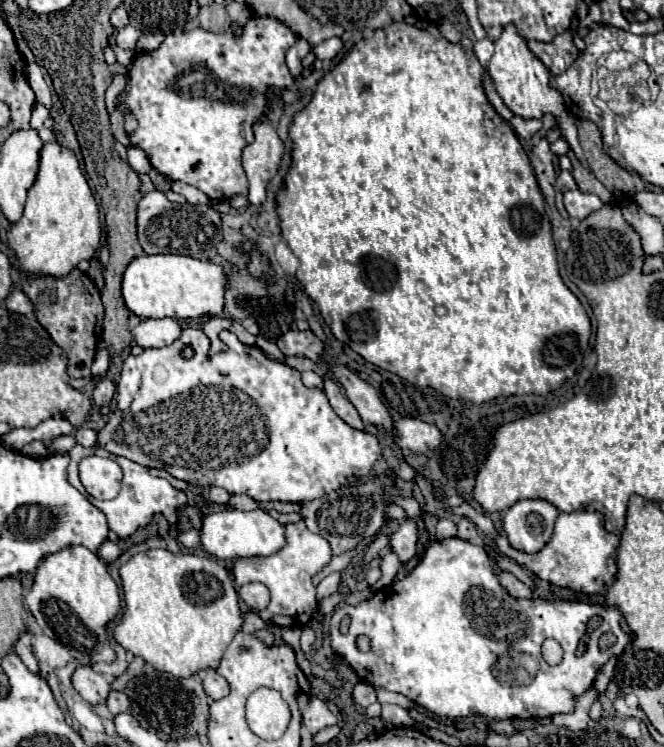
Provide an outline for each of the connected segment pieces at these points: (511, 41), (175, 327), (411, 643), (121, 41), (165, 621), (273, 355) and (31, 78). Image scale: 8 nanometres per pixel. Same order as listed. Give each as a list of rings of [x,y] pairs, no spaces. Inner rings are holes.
[[[508,24],[502,30],[502,36],[494,42],[496,50],[494,56],[488,62],[488,74],[494,82],[494,88],[498,92],[498,96],[504,100],[504,104],[518,116],[522,118],[542,118],[544,114],[552,114],[558,120],[558,126],[562,130],[562,136],[566,138],[566,142],[570,144],[570,148],[574,150],[576,158],[580,160],[582,166],[586,166],[586,158],[584,152],[578,144],[576,138],[576,124],[572,120],[572,116],[566,112],[564,102],[562,102],[562,94],[550,86],[550,70],[532,54],[532,50],[526,44],[526,38],[522,38],[516,30],[516,26]]]
[[[160,318],[160,320],[142,320],[134,330],[132,336],[140,348],[162,348],[178,340],[182,334],[180,324],[174,318]]]
[[[454,536],[454,538],[444,538],[444,540],[432,542],[432,544],[426,548],[426,552],[424,552],[422,560],[418,562],[418,566],[416,566],[404,580],[398,580],[398,582],[394,582],[394,584],[390,584],[390,586],[386,586],[386,588],[374,592],[372,598],[368,598],[368,600],[356,604],[356,606],[342,604],[340,610],[334,612],[334,618],[336,618],[336,614],[338,614],[338,622],[340,622],[342,616],[350,616],[350,626],[348,626],[348,632],[342,634],[338,628],[334,628],[336,624],[332,622],[332,630],[334,630],[334,632],[330,634],[330,636],[332,636],[332,642],[330,642],[330,644],[332,644],[332,650],[334,650],[336,654],[344,656],[344,660],[346,660],[346,662],[352,666],[352,670],[358,674],[360,682],[370,684],[370,686],[376,686],[376,688],[390,690],[390,692],[400,692],[400,694],[404,694],[406,698],[410,698],[412,702],[416,702],[418,706],[422,706],[422,708],[426,708],[426,710],[430,710],[432,714],[442,716],[442,718],[464,718],[464,716],[480,714],[480,716],[490,716],[490,718],[496,718],[496,720],[506,720],[506,718],[534,718],[534,716],[544,718],[544,716],[554,716],[554,714],[558,714],[558,712],[572,712],[572,710],[574,710],[574,698],[580,696],[582,692],[586,692],[586,688],[592,686],[592,682],[594,682],[596,672],[600,670],[600,666],[606,664],[608,658],[610,658],[612,654],[620,654],[620,652],[624,650],[624,646],[630,642],[630,634],[626,634],[626,632],[622,630],[622,626],[620,626],[622,616],[620,616],[620,612],[614,610],[614,608],[606,608],[606,606],[598,606],[598,604],[586,604],[586,602],[564,602],[564,600],[546,602],[546,600],[540,600],[540,598],[536,598],[536,600],[516,600],[516,598],[512,598],[512,596],[500,586],[498,576],[494,574],[494,568],[490,566],[490,558],[488,558],[486,550],[484,550],[482,546],[474,546],[474,544],[470,544],[468,540],[462,540],[462,538],[456,538],[456,536]],[[606,632],[612,632],[612,634],[618,638],[618,642],[616,642],[614,646],[610,646],[608,650],[602,652],[602,650],[598,648],[598,640],[600,640],[600,636],[606,634]],[[358,636],[368,636],[368,638],[370,638],[370,642],[372,642],[372,650],[370,650],[370,652],[364,654],[364,652],[358,650],[358,646],[356,646],[356,638],[358,638]],[[546,638],[556,638],[558,644],[564,648],[564,658],[562,658],[562,662],[560,662],[558,666],[546,664],[544,658],[540,656],[540,646],[542,646],[542,642],[544,642]],[[508,648],[514,648],[514,650],[518,650],[518,652],[530,654],[530,656],[534,656],[534,658],[538,660],[538,672],[536,672],[532,678],[528,678],[526,684],[512,686],[510,682],[504,682],[502,678],[498,680],[498,678],[494,676],[494,672],[492,672],[492,670],[494,670],[494,664],[498,662],[498,658],[500,658]]]
[[[124,26],[124,28],[120,28],[118,34],[116,34],[116,44],[118,44],[118,48],[122,48],[122,50],[134,50],[138,38],[140,38],[140,32],[138,32],[136,28]]]
[[[146,550],[134,554],[122,568],[124,614],[114,626],[114,640],[134,656],[152,664],[160,672],[170,672],[176,678],[188,678],[202,668],[216,668],[222,652],[228,648],[232,636],[242,624],[238,594],[230,572],[212,558],[194,554],[172,554],[168,550]]]
[[[258,336],[256,338],[256,346],[270,358],[270,360],[274,360],[274,362],[284,362],[286,360],[286,356],[280,352],[280,348],[276,346],[276,342],[270,342],[270,340],[266,340],[264,336]]]
[[[26,64],[26,74],[28,74],[28,82],[30,82],[30,86],[32,86],[34,94],[36,94],[36,100],[50,110],[50,106],[52,106],[50,90],[48,90],[44,78],[42,78],[42,72],[40,72],[38,64]]]

